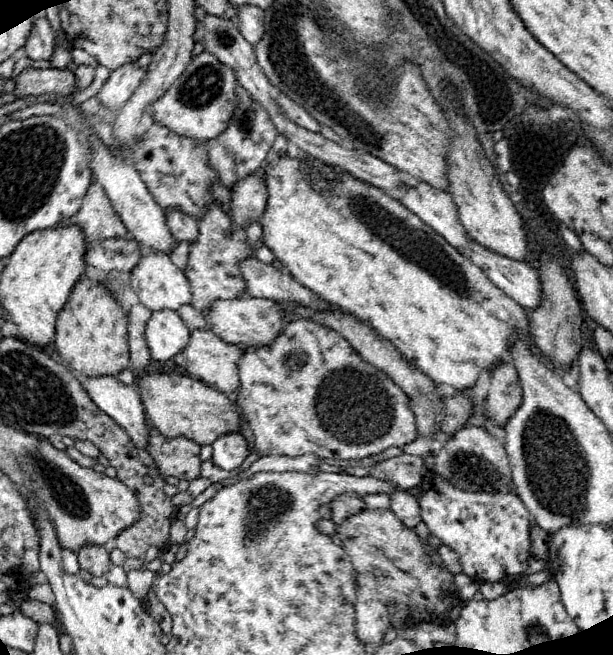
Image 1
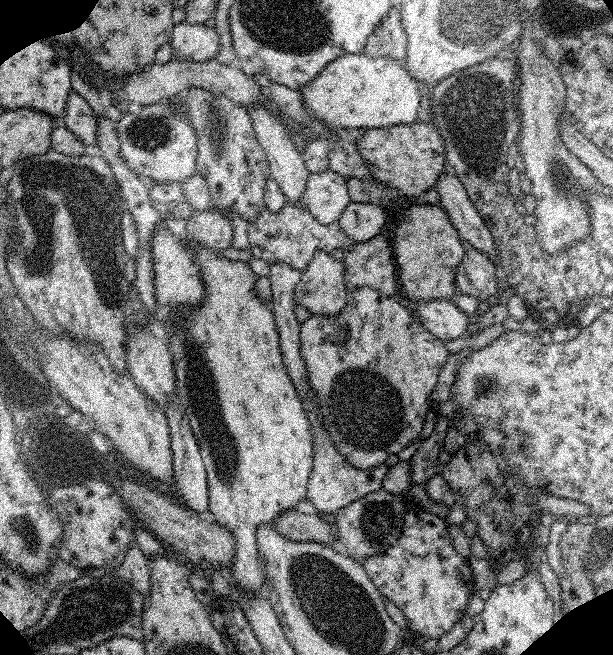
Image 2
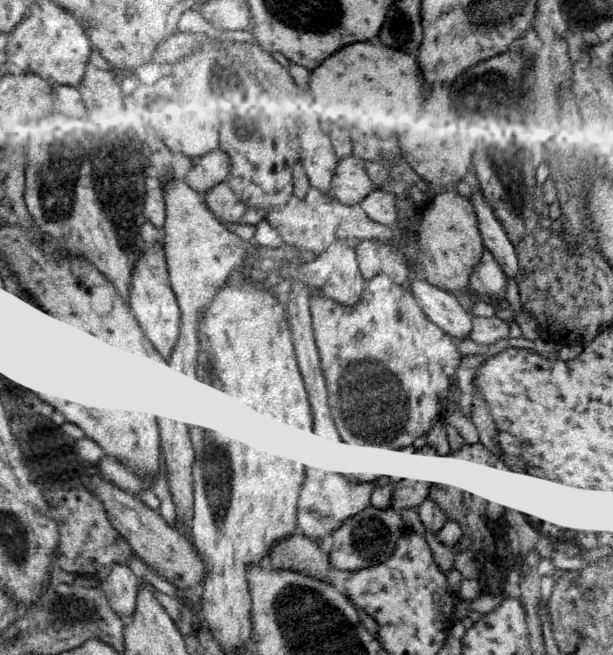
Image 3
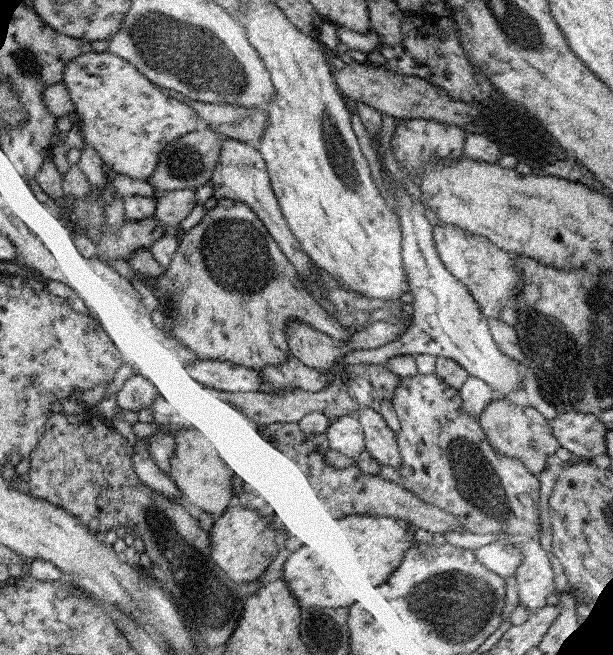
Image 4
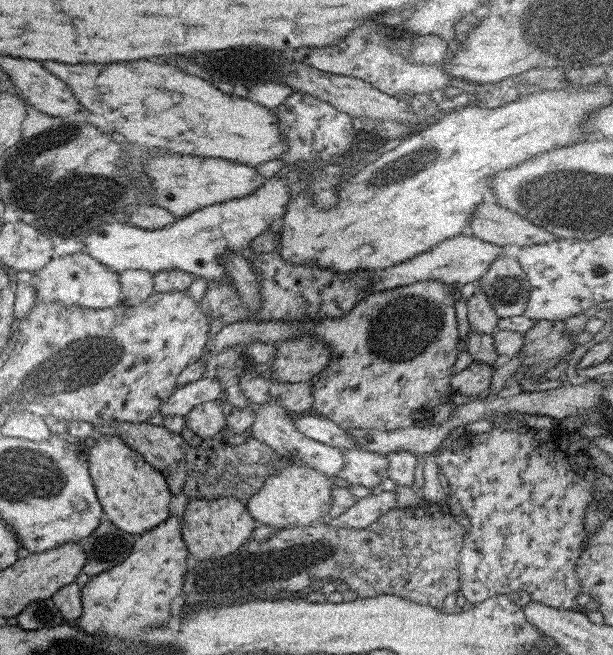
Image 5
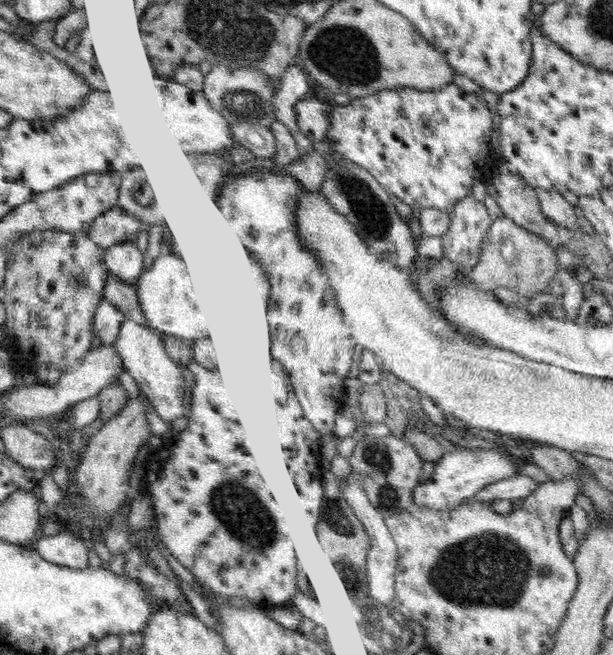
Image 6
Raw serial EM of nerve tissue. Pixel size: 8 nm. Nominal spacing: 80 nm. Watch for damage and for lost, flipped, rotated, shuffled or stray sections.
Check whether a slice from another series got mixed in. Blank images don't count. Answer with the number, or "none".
6

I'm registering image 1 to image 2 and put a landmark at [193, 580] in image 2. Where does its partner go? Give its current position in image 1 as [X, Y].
[599, 321]

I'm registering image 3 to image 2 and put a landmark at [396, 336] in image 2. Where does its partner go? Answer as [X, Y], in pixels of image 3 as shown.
[406, 330]

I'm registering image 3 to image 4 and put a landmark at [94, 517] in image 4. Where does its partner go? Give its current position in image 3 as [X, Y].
[575, 241]

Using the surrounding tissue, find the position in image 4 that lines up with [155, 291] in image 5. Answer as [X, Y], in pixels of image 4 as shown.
[460, 387]

